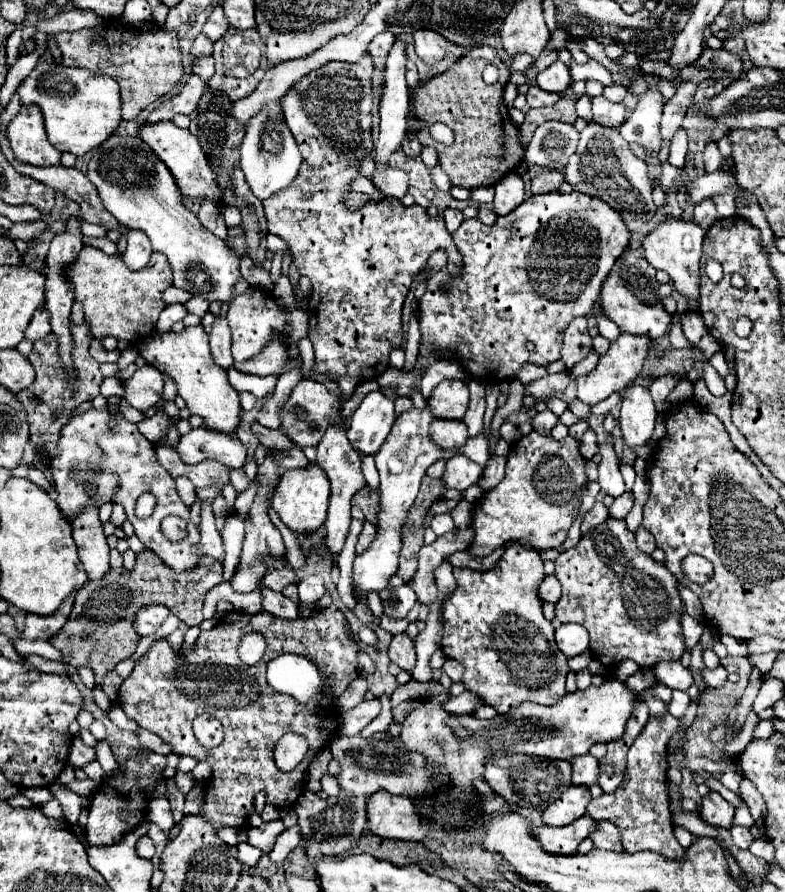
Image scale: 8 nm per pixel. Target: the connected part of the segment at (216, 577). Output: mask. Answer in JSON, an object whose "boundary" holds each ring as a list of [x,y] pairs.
{"boundary":[[[145,548],[137,554],[133,570],[111,568],[101,580],[91,580],[77,590],[75,608],[51,644],[63,652],[63,662],[67,662],[71,668],[91,668],[95,672],[95,682],[101,684],[117,662],[129,658],[135,652],[135,646],[141,640],[141,636],[135,632],[137,610],[151,604],[165,604],[187,626],[199,626],[203,620],[203,596],[221,580],[223,566],[219,560],[213,560],[209,566],[199,564],[185,574],[173,576],[173,572],[149,548]]]}

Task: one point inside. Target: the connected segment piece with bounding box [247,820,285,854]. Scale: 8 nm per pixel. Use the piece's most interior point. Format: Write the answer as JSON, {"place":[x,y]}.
{"place":[263,836]}

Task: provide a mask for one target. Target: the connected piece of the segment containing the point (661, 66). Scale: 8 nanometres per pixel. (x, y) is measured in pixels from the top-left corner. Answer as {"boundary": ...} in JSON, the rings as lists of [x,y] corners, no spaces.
{"boundary":[[[705,48],[701,52],[701,56],[697,58],[697,64],[693,66],[683,66],[679,70],[675,70],[669,62],[665,60],[651,60],[651,64],[647,66],[649,72],[661,74],[669,80],[677,80],[681,78],[681,82],[703,82],[707,78],[721,82],[723,86],[729,86],[731,82],[737,80],[739,72],[741,72],[741,58],[733,52],[727,52],[723,48],[713,50],[713,48]]]}

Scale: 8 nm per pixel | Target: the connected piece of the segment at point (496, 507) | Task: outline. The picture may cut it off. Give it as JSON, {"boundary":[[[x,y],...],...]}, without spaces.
{"boundary":[[[537,432],[523,436],[517,444],[511,446],[505,478],[495,488],[487,490],[481,496],[481,500],[475,504],[475,512],[473,512],[475,538],[471,546],[467,548],[467,552],[483,558],[483,556],[489,556],[495,548],[503,546],[505,542],[521,542],[539,552],[561,548],[571,524],[579,516],[581,492],[587,484],[585,466],[587,466],[587,460],[579,452],[579,442],[571,436],[567,436],[561,442],[555,440],[553,436],[541,436]]]}

